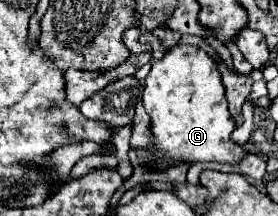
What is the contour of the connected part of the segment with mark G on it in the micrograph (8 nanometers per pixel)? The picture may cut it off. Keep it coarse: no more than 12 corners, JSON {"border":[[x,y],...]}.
{"border":[[178,43],[144,79],[154,145],[140,165],[248,155],[222,75]]}

